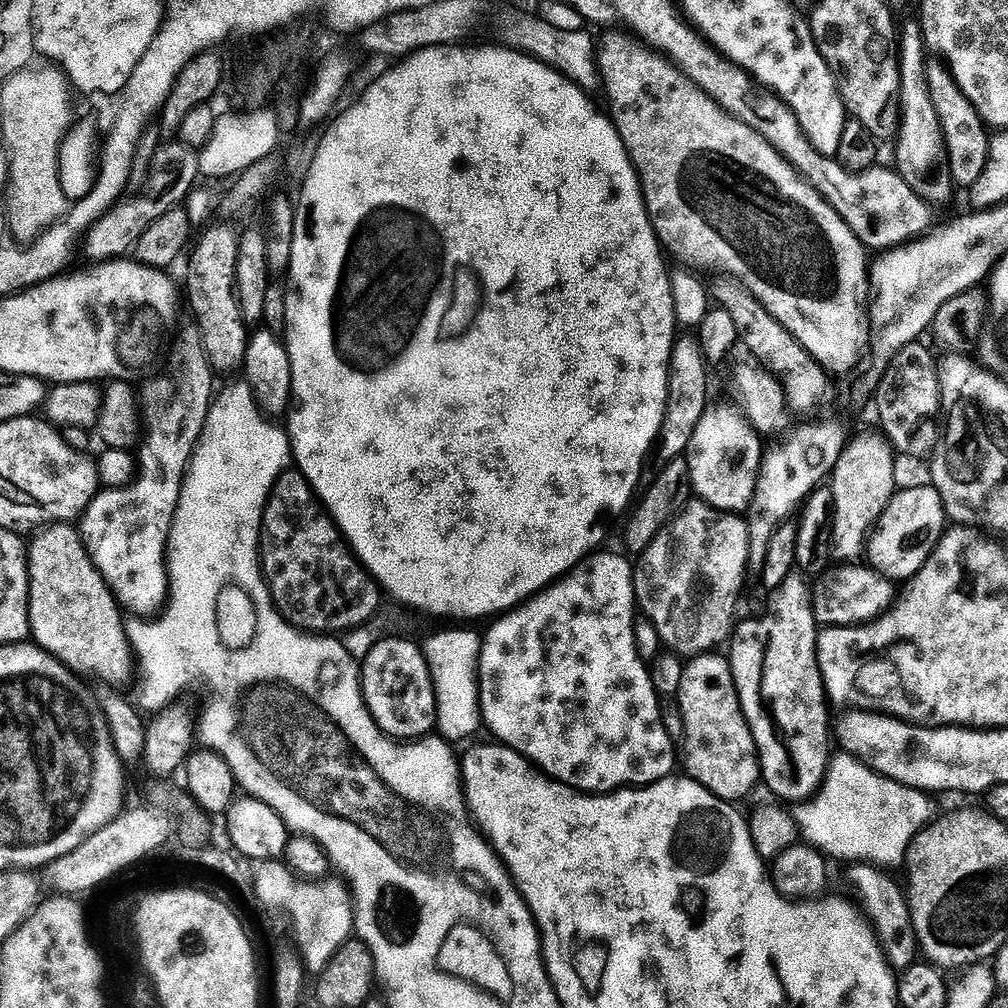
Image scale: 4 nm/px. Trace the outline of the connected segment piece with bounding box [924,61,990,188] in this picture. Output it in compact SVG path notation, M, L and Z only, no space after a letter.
M941 61L938 62L932 62L924 68L931 101L934 103L935 113L938 114L939 124L942 126L953 183L959 187L962 185L970 188L976 184L988 164L990 136L980 115L957 86L951 71Z

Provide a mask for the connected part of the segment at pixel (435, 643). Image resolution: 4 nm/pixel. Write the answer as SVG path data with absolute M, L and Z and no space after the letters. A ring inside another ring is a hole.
M450 630L432 637L424 644L425 656L436 696L436 725L439 735L458 744L482 726L479 694L481 635L468 630Z

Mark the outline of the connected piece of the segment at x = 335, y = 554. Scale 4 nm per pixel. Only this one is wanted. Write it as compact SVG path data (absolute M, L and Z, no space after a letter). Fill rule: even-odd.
M298 470L281 472L268 495L260 533L260 566L277 612L293 628L305 633L324 634L329 631L327 628L348 628L370 619L380 606L380 585L356 557L336 521L320 503L308 479Z

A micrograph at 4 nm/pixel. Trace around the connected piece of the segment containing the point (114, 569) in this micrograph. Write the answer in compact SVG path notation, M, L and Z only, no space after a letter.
M156 478L150 484L136 482L136 492L126 492L123 488L97 492L79 521L78 531L92 565L117 601L127 611L129 608L137 612L140 615L137 617L148 618L159 613L170 595L166 549L179 501L176 484L162 484Z

